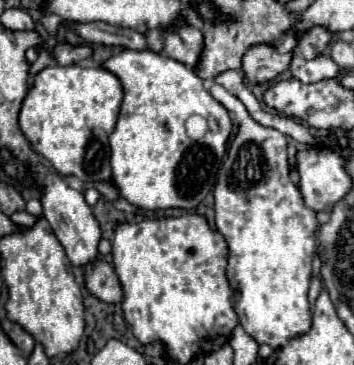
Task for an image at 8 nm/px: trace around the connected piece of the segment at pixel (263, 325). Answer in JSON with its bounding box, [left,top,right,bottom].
[210,84,320,348]

